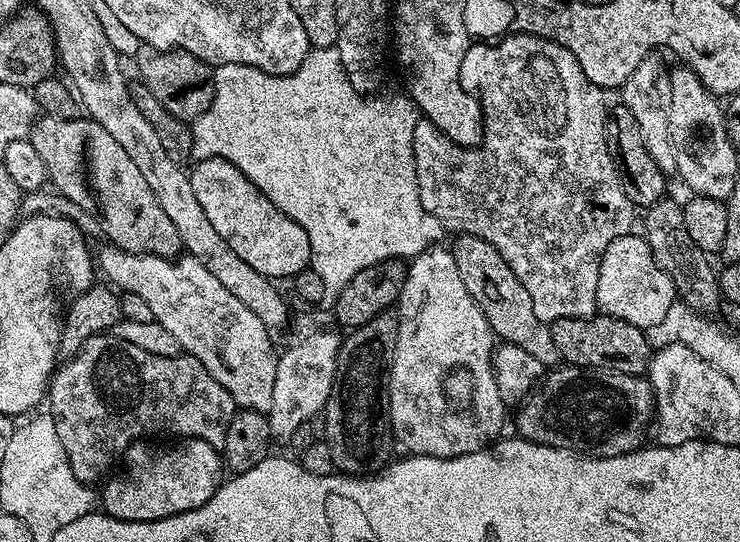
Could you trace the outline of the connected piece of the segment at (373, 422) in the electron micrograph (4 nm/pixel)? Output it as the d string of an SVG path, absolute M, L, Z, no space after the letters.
M389 310L370 318L366 326L351 329L341 339L332 397L324 403L322 413L323 439L330 446L333 465L341 473L363 477L375 474L389 463L393 455L394 437L389 428L386 401L388 372L392 368L399 325L397 313Z

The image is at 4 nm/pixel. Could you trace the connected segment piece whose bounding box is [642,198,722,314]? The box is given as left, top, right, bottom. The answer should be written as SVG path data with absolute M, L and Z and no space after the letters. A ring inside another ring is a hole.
M671 198L660 200L643 213L644 229L642 235L647 240L650 250L656 259L656 265L672 279L676 287L677 297L683 303L690 305L695 312L712 314L719 304L722 304L720 295L720 278L717 269L712 269L709 253L700 249L690 238L686 230L684 209L679 203L675 204Z

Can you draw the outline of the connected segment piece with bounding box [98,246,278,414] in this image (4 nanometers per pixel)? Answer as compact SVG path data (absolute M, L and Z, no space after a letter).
M107 246L98 252L98 268L108 275L107 283L117 289L140 295L150 306L150 314L153 320L157 320L174 338L178 338L181 349L187 355L198 358L222 386L234 398L237 409L249 408L255 412L268 413L270 402L274 399L274 374L276 373L276 361L278 359L278 348L272 345L270 329L254 314L254 310L246 310L198 258L181 254L175 258L166 256L155 256L145 252L124 252L115 246Z

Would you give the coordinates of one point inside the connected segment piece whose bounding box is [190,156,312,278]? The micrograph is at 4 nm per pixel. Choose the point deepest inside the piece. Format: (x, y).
(266, 239)

